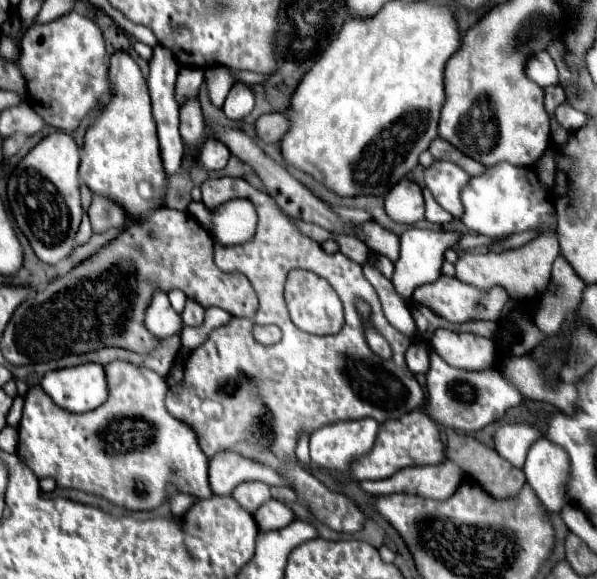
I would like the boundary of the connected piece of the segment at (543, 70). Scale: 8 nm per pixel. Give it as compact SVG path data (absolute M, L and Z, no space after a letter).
M538 51L538 53L530 55L526 65L524 65L524 73L528 79L538 83L540 87L548 87L548 85L558 83L556 65L546 51Z

